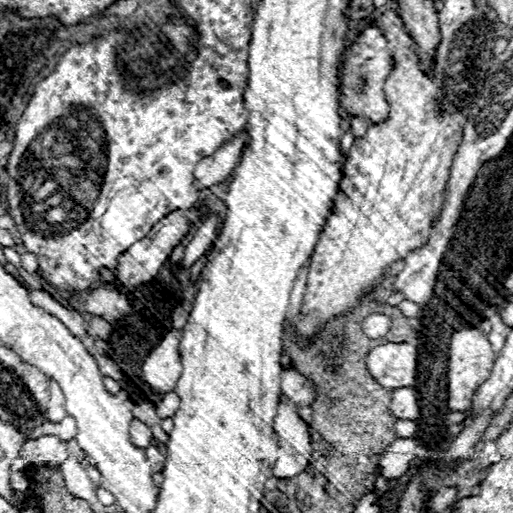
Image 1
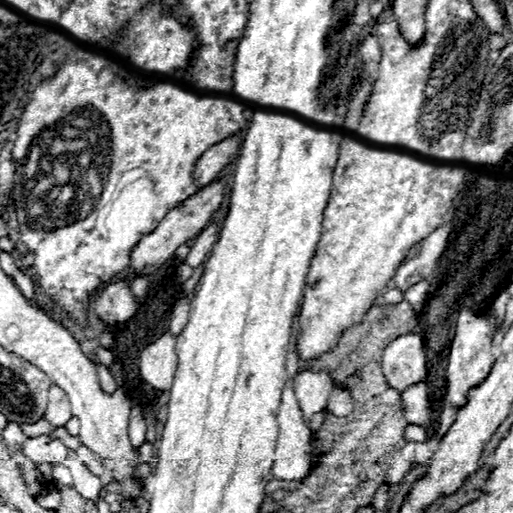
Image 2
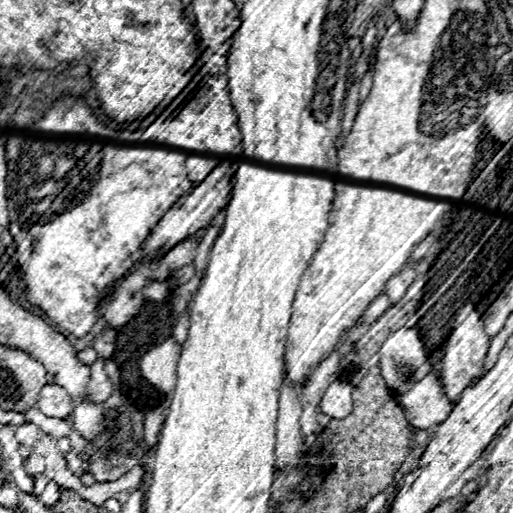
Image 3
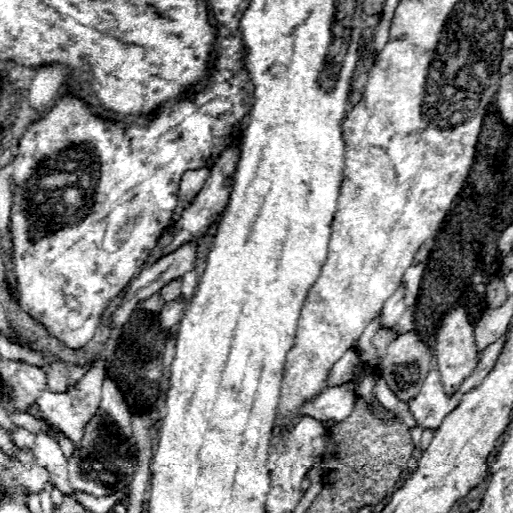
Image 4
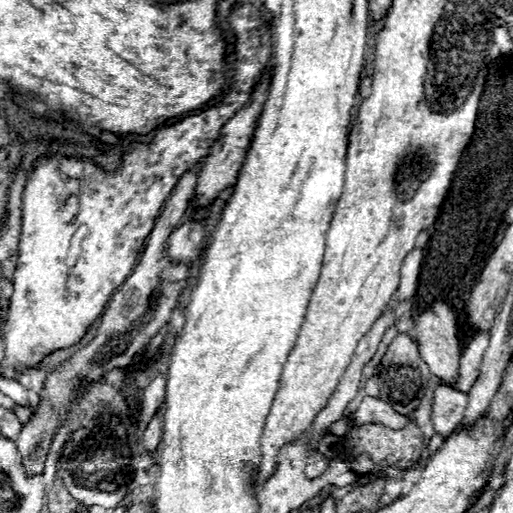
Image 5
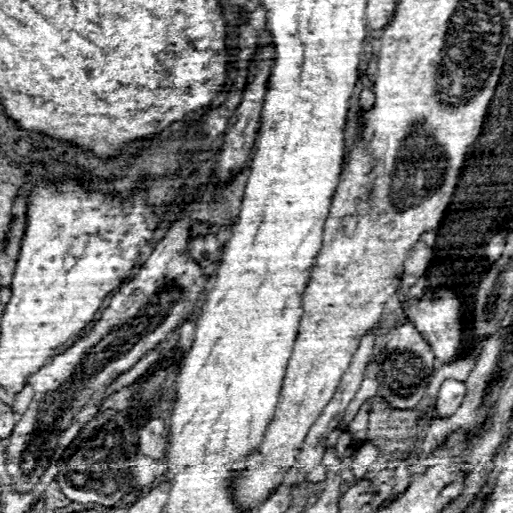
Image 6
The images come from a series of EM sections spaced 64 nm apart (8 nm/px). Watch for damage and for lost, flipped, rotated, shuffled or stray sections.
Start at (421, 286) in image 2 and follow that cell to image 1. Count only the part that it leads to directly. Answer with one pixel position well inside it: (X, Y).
(412, 311)

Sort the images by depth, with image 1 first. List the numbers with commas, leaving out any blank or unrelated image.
1, 2, 3, 4, 5, 6

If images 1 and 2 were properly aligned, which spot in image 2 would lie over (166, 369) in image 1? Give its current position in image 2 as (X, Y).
(165, 363)

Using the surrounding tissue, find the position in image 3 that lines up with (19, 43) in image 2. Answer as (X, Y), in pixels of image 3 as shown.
(8, 73)

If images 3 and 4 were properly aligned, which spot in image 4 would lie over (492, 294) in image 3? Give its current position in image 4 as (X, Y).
(484, 305)

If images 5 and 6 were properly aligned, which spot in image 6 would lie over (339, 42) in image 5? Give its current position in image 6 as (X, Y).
(331, 52)

